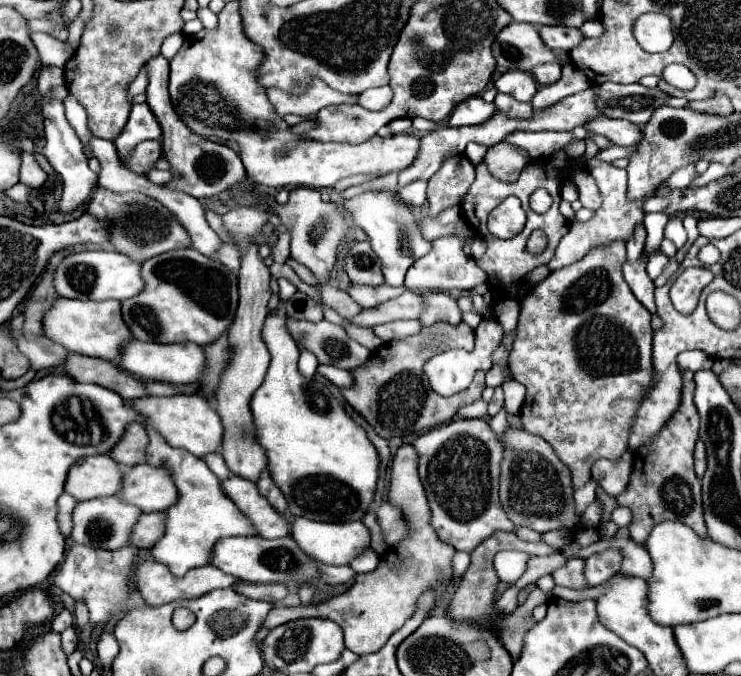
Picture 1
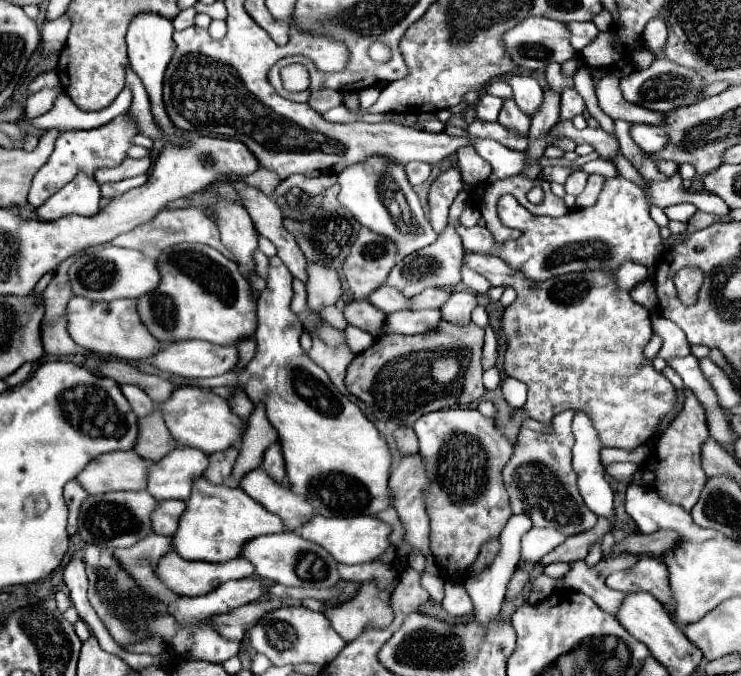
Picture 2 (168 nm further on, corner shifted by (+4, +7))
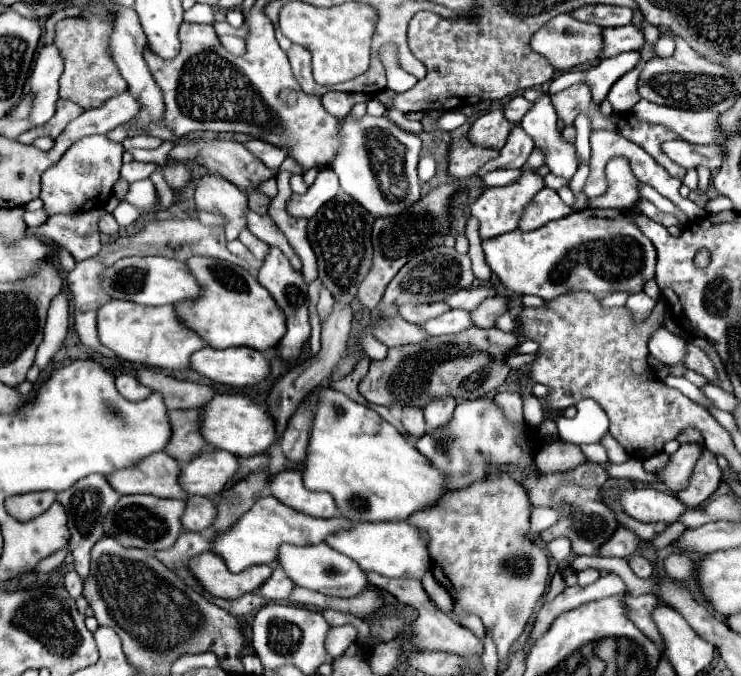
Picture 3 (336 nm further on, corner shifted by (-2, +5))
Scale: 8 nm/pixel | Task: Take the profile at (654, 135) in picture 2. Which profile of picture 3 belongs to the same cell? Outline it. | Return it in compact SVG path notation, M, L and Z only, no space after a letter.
M671 140L663 144L663 152L677 162L679 166L691 170L697 166L705 166L709 170L717 170L723 162L723 152L715 144L711 146L695 146L685 140Z

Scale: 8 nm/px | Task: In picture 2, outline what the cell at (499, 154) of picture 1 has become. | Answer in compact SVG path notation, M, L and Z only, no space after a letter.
M465 146L461 150L457 150L457 156L459 156L459 166L461 166L461 172L463 172L463 182L465 184L483 184L493 168L487 160L483 160L471 146Z

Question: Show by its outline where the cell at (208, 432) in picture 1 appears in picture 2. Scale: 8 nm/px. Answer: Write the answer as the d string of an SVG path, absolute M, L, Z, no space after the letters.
M179 386L173 390L171 398L161 402L161 414L165 418L165 424L169 426L169 432L173 438L183 444L197 448L205 454L213 454L219 450L229 448L235 440L243 434L243 422L231 412L229 402L225 398L219 398L211 390L193 388L193 386Z

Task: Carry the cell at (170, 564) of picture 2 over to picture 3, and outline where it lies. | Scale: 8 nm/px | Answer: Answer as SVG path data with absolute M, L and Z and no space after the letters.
M205 552L191 558L189 568L207 592L227 600L235 600L241 598L243 594L259 590L267 580L267 576L271 576L273 572L271 566L261 564L261 566L249 566L247 570L233 574L229 572L225 560L215 552Z

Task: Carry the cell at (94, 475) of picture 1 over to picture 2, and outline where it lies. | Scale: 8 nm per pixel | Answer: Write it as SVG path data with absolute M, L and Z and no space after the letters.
M133 450L129 452L109 452L93 458L77 482L89 494L103 494L113 490L143 490L147 478L147 462L139 458Z

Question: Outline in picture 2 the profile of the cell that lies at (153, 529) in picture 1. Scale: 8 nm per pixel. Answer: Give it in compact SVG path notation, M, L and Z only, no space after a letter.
M163 500L153 510L153 532L161 536L171 536L177 530L177 520L185 510L185 502L181 500Z

